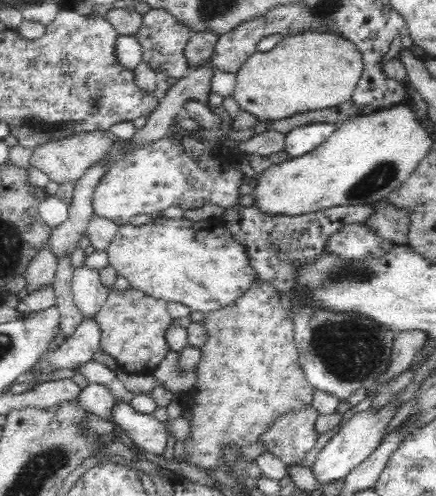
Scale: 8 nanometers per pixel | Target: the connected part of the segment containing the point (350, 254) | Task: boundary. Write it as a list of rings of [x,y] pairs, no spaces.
[[[352,224],[342,228],[338,234],[330,238],[328,248],[342,254],[344,258],[368,258],[378,256],[384,250],[380,248],[380,242],[368,228],[362,228],[360,224]]]

